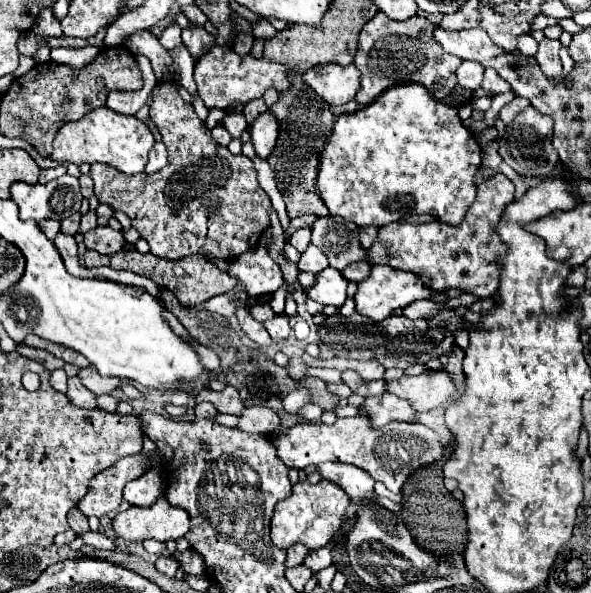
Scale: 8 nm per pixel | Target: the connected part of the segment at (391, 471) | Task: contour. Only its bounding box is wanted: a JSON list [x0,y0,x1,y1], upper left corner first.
[272,415,446,495]

